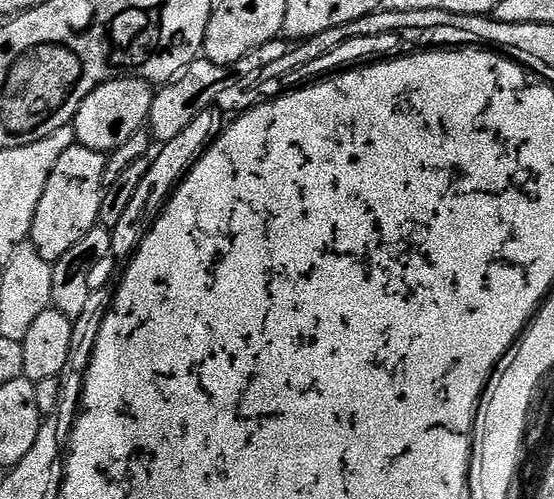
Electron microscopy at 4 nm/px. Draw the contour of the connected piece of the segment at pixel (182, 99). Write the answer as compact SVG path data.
M278 39L271 43L263 43L263 47L255 47L255 51L251 51L234 65L220 65L204 59L192 61L180 76L162 84L154 92L147 122L152 140L164 143L175 139L197 116L207 112L208 109L213 108L218 101L222 100L228 94L225 93L228 89L233 89L232 91L244 89L249 82L255 79L255 75L267 71L267 67L271 67L273 63L279 63L279 59L288 55L290 50L291 45L288 40Z

